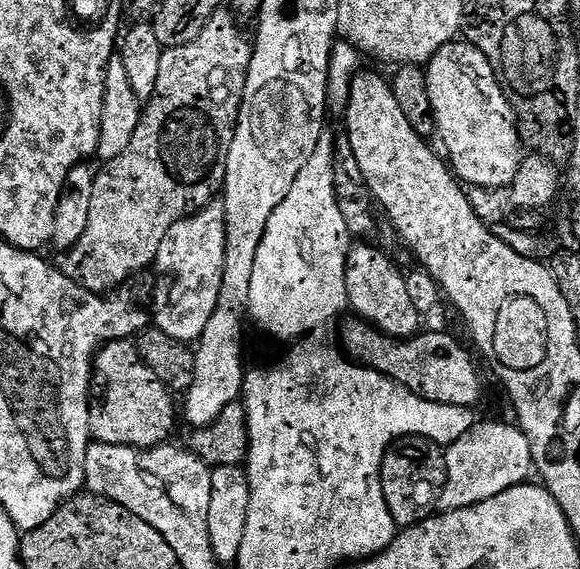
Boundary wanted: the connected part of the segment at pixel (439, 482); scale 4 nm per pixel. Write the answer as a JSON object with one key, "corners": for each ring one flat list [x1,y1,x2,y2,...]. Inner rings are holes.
{"corners":[[416,437,398,439,385,450,381,466,383,497,398,525,419,523,438,506,448,481,445,454,442,444]]}

